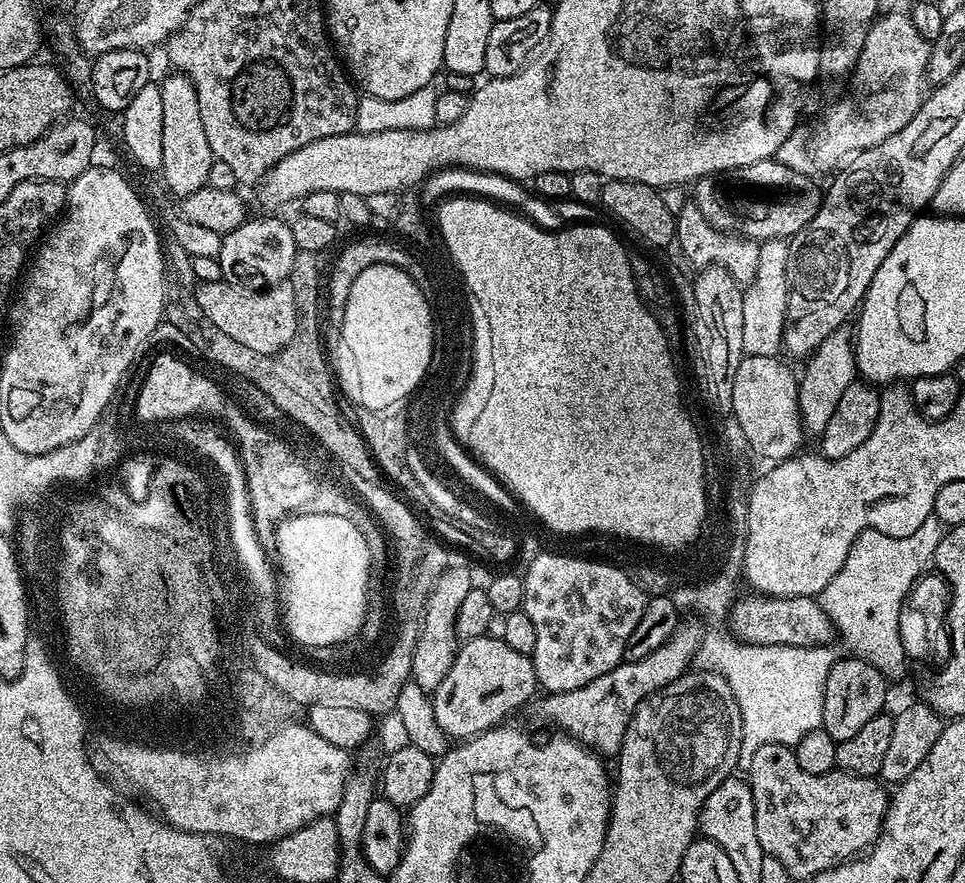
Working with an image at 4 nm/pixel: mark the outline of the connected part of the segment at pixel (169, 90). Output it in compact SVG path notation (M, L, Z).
M173 71L171 75L159 81L162 90L162 166L158 172L164 175L165 186L176 198L183 198L207 185L214 157L210 142L206 142L194 82L190 82L183 72Z

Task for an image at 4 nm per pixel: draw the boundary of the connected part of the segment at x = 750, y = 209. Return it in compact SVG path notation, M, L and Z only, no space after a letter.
M773 158L754 162L754 166L742 166L729 172L716 172L713 176L701 176L690 192L691 199L706 214L706 222L723 232L733 232L746 240L787 241L802 230L818 214L822 199L819 188L810 177L796 168L787 168Z

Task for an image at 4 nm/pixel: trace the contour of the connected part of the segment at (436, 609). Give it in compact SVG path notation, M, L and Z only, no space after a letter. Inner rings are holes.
M456 562L445 569L434 582L434 586L426 598L418 646L414 646L411 678L411 681L417 683L426 693L435 692L442 682L442 678L446 678L446 670L450 670L450 666L454 662L458 647L456 639L458 606L462 604L462 598L466 598L466 594L470 594L472 587L474 587L474 580L472 580L471 570L463 568Z

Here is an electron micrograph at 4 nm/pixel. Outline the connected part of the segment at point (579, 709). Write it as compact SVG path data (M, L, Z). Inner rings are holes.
M698 621L677 623L672 637L662 646L658 646L658 650L646 654L646 658L621 662L614 670L602 674L602 678L594 678L594 682L578 686L578 690L545 695L545 700L535 701L536 712L542 719L557 724L560 727L557 729L563 730L573 740L580 741L605 757L615 757L620 751L626 726L630 726L634 710L650 694L662 690L662 686L674 682L689 671L690 665L696 659L701 639L702 627L700 628Z

